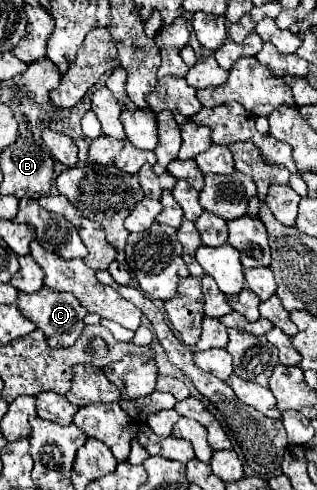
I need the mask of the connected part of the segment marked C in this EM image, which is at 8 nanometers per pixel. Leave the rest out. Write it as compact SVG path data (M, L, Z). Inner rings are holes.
M46 287L42 291L36 291L36 293L22 293L20 291L18 307L28 319L32 319L44 331L46 341L48 341L50 347L70 347L78 339L82 329L84 329L84 321L82 319L86 315L86 309L70 293L50 291Z

